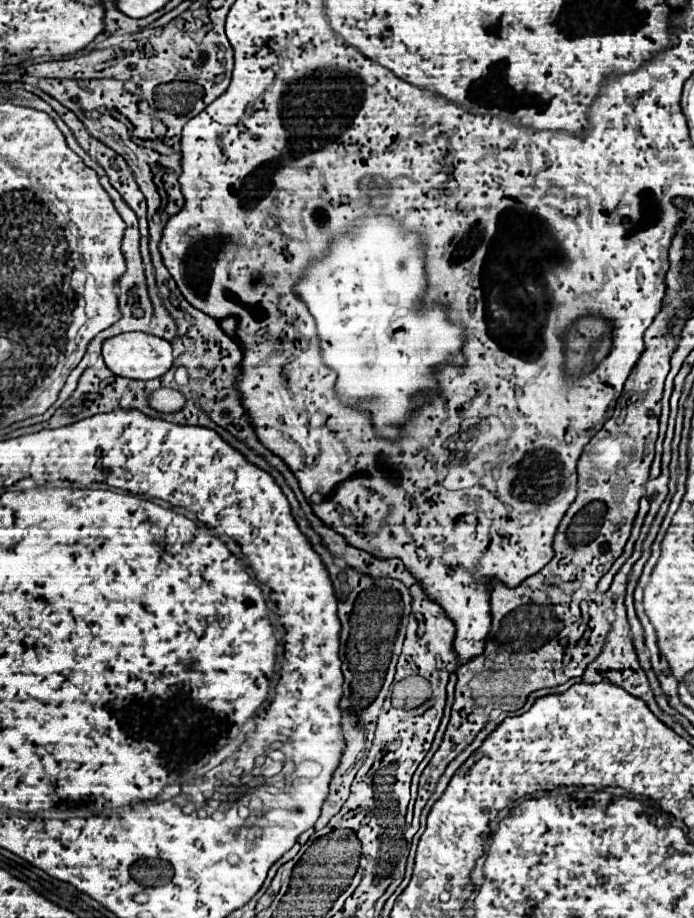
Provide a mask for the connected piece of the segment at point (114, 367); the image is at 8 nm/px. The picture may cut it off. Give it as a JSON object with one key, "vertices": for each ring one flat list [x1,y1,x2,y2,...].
{"vertices":[[120,333,112,339,104,341,102,347,102,355,106,361,106,367,118,375,118,377,126,377,126,379,156,379,162,377,174,363,174,349,166,339,160,339,156,335,148,335,148,333]]}

